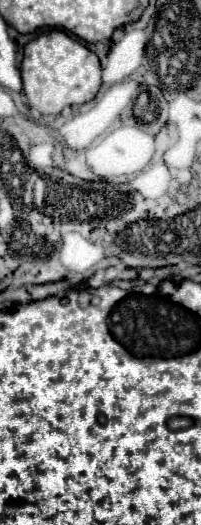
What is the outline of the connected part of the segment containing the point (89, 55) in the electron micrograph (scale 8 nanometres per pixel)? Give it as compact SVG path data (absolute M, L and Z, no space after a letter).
M59 29L41 33L25 45L21 77L29 107L51 115L59 115L67 105L83 105L93 101L101 87L101 67L97 55Z

